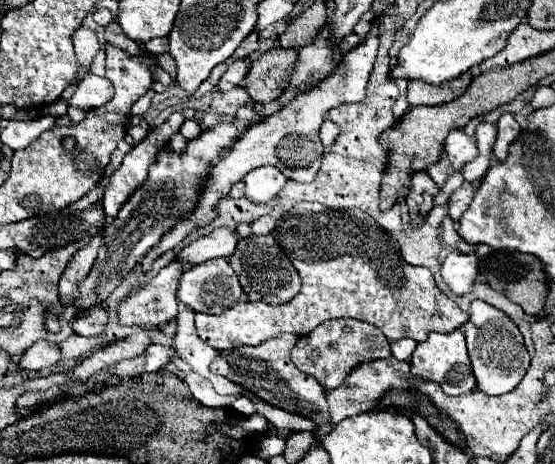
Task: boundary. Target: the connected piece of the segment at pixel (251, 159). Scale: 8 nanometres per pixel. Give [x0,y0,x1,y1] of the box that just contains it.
[139,25,379,273]

